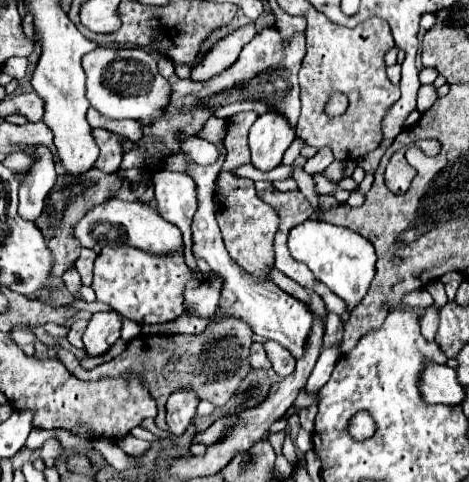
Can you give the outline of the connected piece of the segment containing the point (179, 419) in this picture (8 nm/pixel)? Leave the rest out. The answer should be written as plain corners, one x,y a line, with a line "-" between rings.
178,389
176,393
170,395
168,399
168,413
166,413
166,423
170,427
172,435
182,435
190,421
196,415
196,405
198,397
190,389

